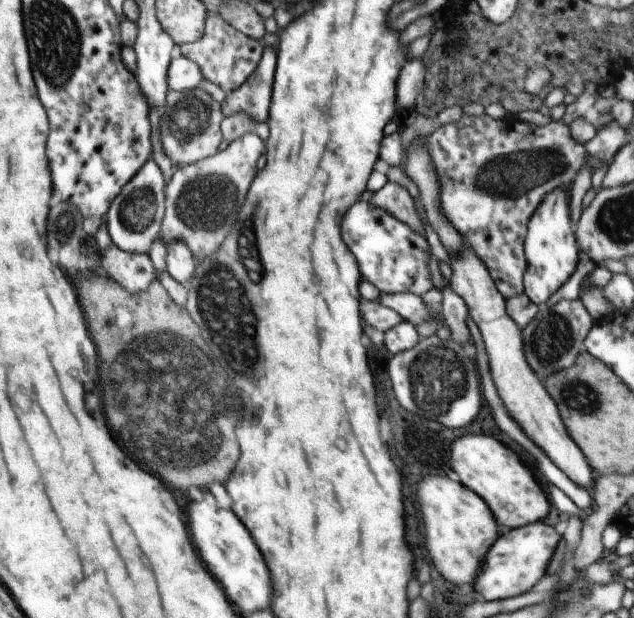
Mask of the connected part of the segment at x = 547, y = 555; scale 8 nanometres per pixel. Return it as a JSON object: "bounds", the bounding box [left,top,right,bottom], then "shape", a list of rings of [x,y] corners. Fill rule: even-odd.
{"bounds":[475,521,560,601],"shape":[[[543,521],[513,530],[502,529],[475,576],[475,592],[486,601],[502,601],[529,592],[545,576],[560,539],[555,528]]]}

